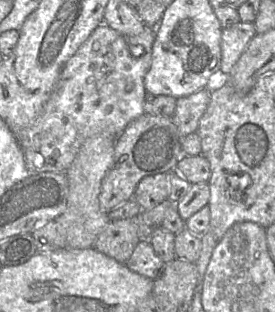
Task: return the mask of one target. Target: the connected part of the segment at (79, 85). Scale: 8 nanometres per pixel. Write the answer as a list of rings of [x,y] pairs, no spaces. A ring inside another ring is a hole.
[[[106,23],[99,25],[67,61],[61,71],[59,81],[46,102],[40,116],[31,127],[20,131],[20,146],[30,173],[66,172],[84,141],[97,135],[118,137],[134,119],[145,111],[148,93],[144,79],[152,62],[152,48],[155,29],[145,26],[145,30],[132,37],[126,37]],[[129,45],[140,45],[143,53],[134,57]]]

